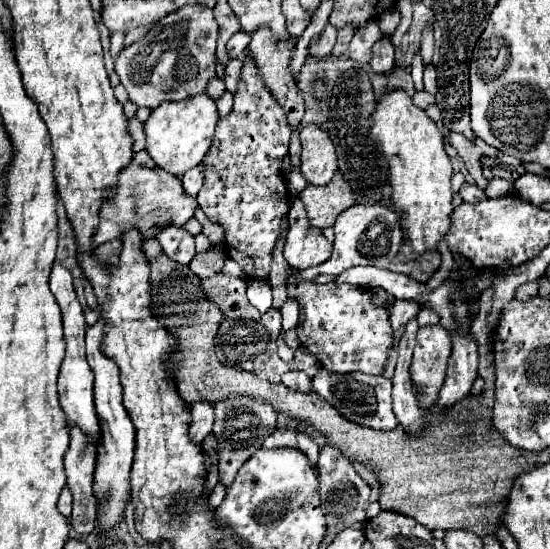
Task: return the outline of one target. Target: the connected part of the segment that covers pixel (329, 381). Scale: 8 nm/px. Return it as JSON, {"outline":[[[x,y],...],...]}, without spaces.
{"outline":[[[321,368],[313,376],[313,390],[325,398],[343,418],[373,428],[373,430],[393,430],[397,426],[397,418],[391,408],[391,380],[383,376],[367,376],[363,372],[337,374]]]}

